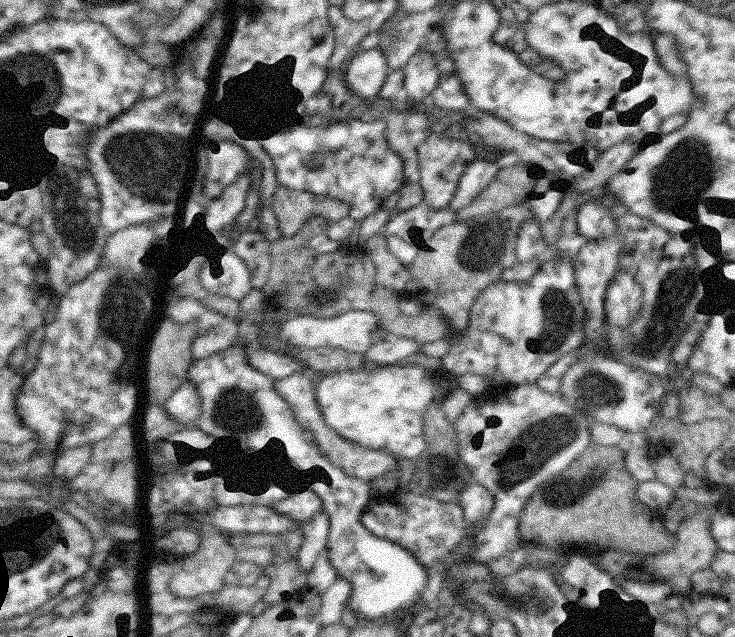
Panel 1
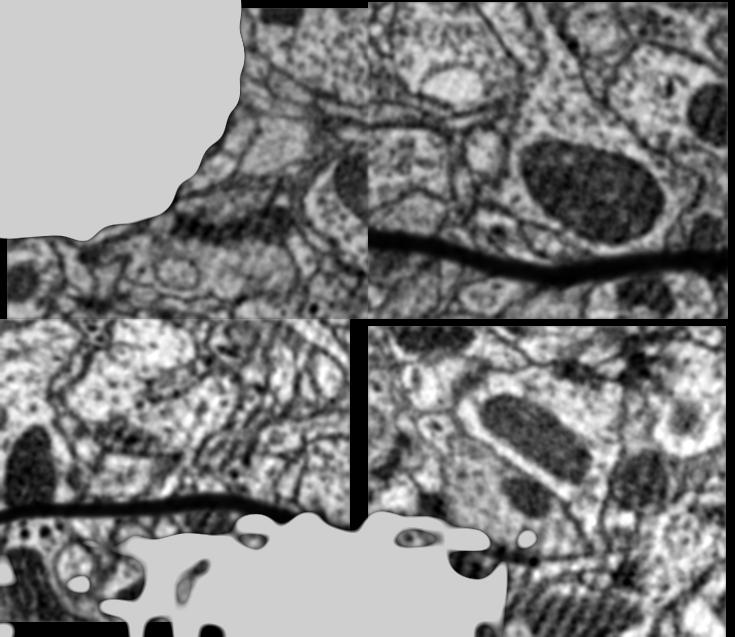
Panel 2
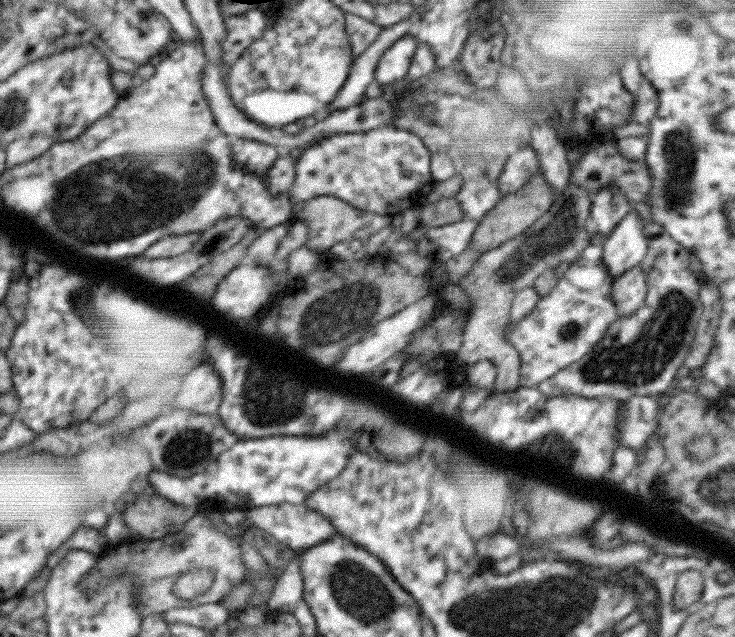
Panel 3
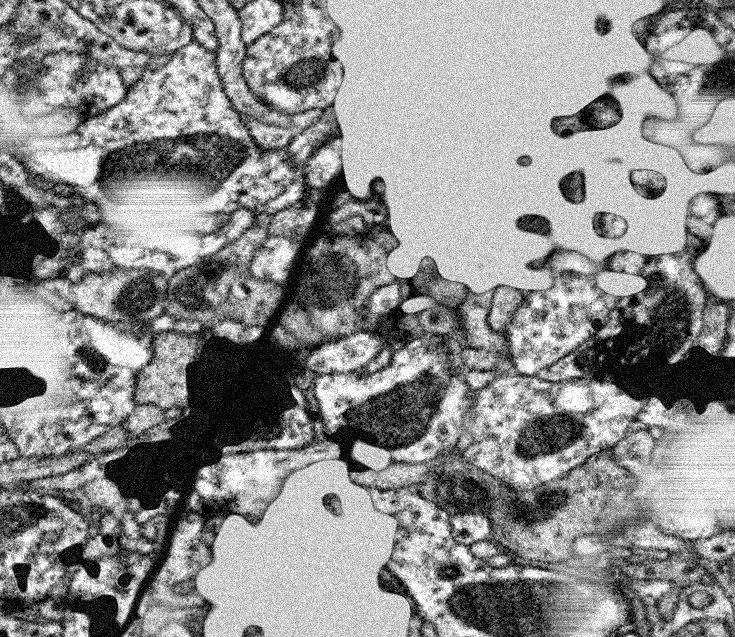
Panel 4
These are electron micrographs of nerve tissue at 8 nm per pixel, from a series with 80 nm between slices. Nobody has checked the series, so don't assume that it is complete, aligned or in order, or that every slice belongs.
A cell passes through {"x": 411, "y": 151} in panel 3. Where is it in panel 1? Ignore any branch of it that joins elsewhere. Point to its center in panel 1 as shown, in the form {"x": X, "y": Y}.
{"x": 351, "y": 160}

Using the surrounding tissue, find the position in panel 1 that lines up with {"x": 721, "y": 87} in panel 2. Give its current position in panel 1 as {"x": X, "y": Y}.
{"x": 17, "y": 59}

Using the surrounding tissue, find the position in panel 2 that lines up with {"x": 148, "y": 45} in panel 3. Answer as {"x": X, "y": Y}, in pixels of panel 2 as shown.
{"x": 588, "y": 40}

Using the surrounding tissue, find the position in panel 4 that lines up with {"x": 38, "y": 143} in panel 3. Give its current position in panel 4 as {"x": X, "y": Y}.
{"x": 68, "y": 123}

